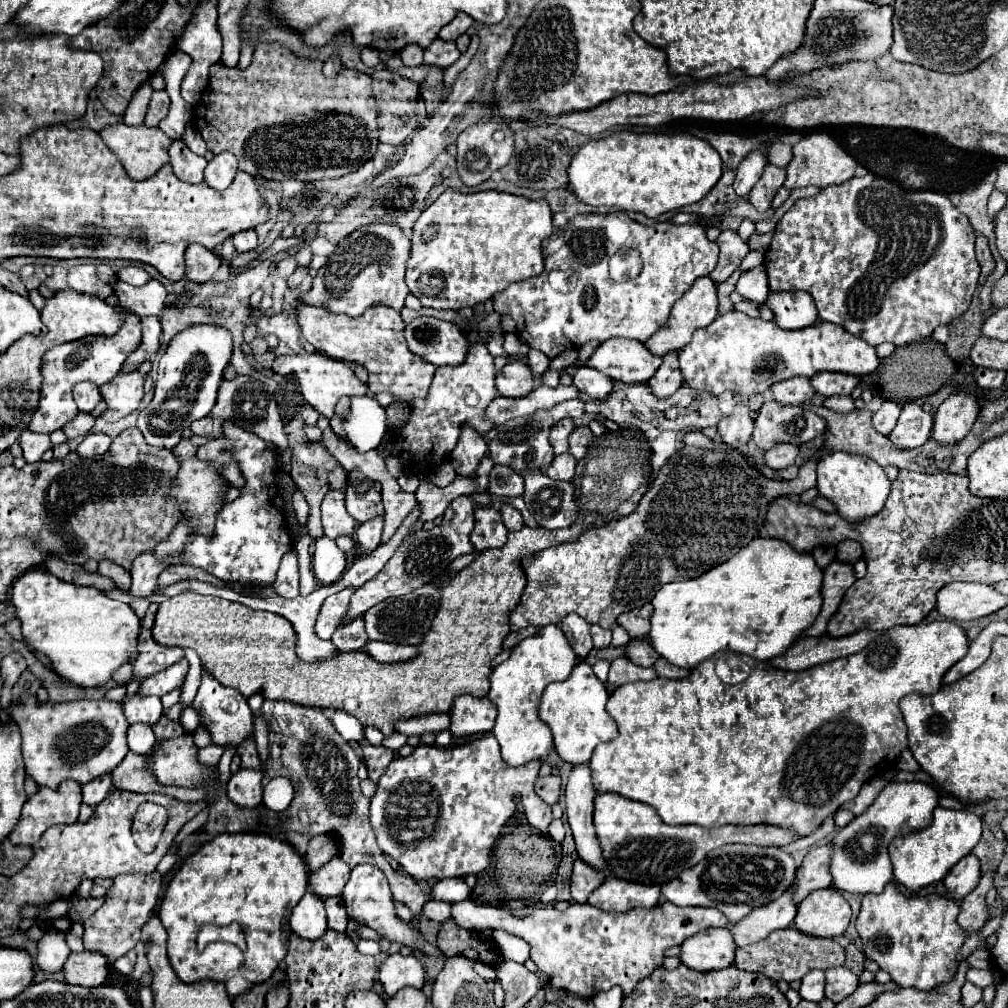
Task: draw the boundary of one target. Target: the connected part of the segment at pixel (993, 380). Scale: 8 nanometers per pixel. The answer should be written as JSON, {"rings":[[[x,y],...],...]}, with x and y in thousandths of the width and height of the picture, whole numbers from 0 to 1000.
{"rings":[[[967,364],[965,374],[967,374],[969,382],[983,386],[983,384],[993,384],[995,382],[997,368],[983,368],[983,366],[977,366],[977,364]]]}

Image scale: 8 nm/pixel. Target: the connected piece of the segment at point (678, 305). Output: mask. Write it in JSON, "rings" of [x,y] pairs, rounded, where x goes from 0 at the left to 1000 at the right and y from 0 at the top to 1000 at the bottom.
{"rings":[[[701,273],[697,277],[691,277],[688,281],[686,289],[682,289],[674,299],[670,299],[666,314],[662,316],[662,320],[646,336],[642,336],[640,342],[650,352],[656,352],[656,354],[660,350],[664,350],[664,348],[674,348],[674,346],[678,346],[686,338],[686,332],[688,332],[689,326],[701,324],[709,314],[711,314],[711,285],[709,285],[709,281]]]}

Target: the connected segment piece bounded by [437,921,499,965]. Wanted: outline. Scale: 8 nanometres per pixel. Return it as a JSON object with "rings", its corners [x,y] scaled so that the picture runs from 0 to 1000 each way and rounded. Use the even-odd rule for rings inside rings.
{"rings":[[[441,914],[434,928],[436,941],[447,949],[447,947],[461,947],[465,951],[475,951],[477,955],[493,955],[495,953],[495,941],[491,936],[481,936],[473,930],[471,924],[461,924],[453,920],[451,914]]]}

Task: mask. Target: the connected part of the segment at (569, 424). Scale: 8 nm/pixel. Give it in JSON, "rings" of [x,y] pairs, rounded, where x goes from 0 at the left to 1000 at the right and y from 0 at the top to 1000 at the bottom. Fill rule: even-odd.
{"rings":[[[559,416],[559,418],[551,420],[551,424],[547,424],[545,436],[547,436],[547,443],[549,443],[549,449],[551,449],[551,451],[557,451],[557,449],[561,449],[561,447],[564,445],[563,434],[564,434],[564,430],[566,430],[568,426],[570,426],[568,416]]]}

